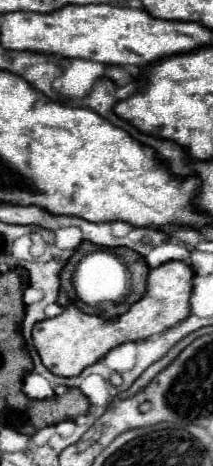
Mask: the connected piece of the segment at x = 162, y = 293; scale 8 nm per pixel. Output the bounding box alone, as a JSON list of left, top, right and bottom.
[32,261,194,377]

